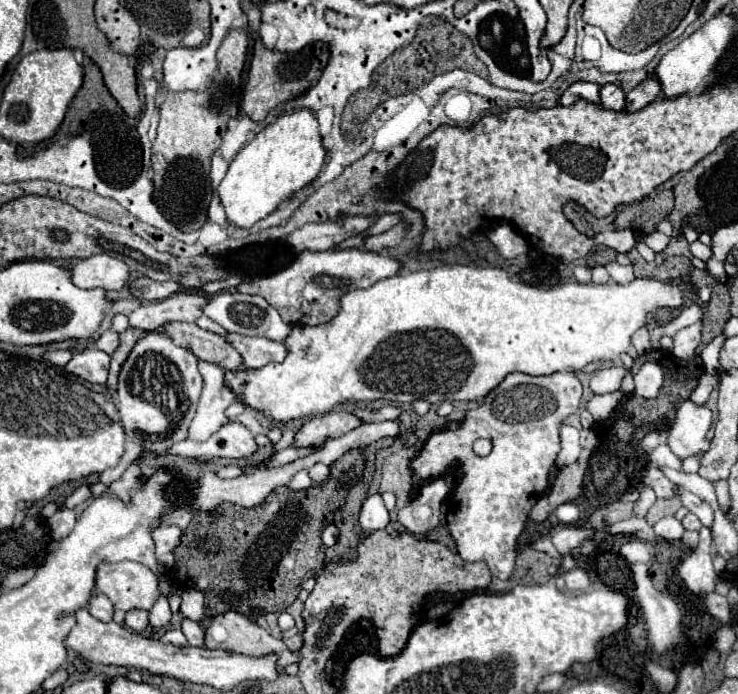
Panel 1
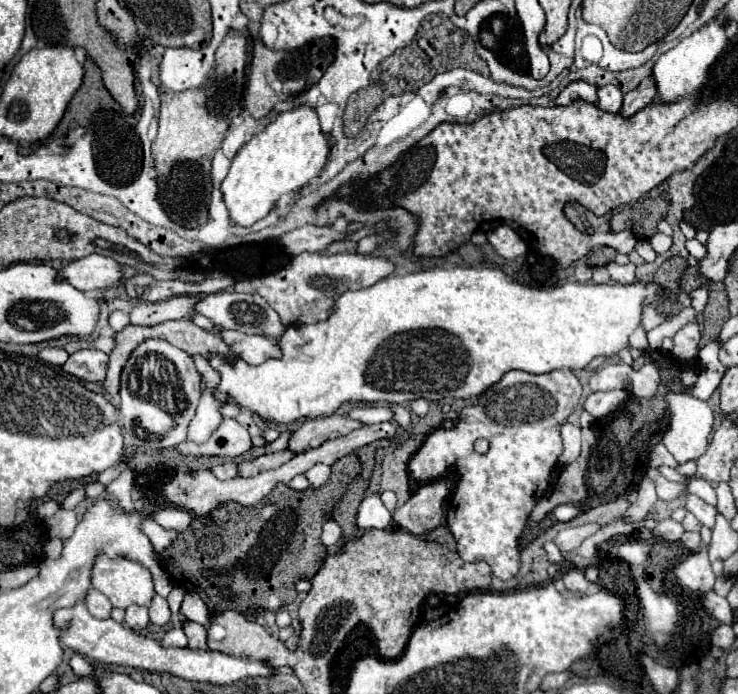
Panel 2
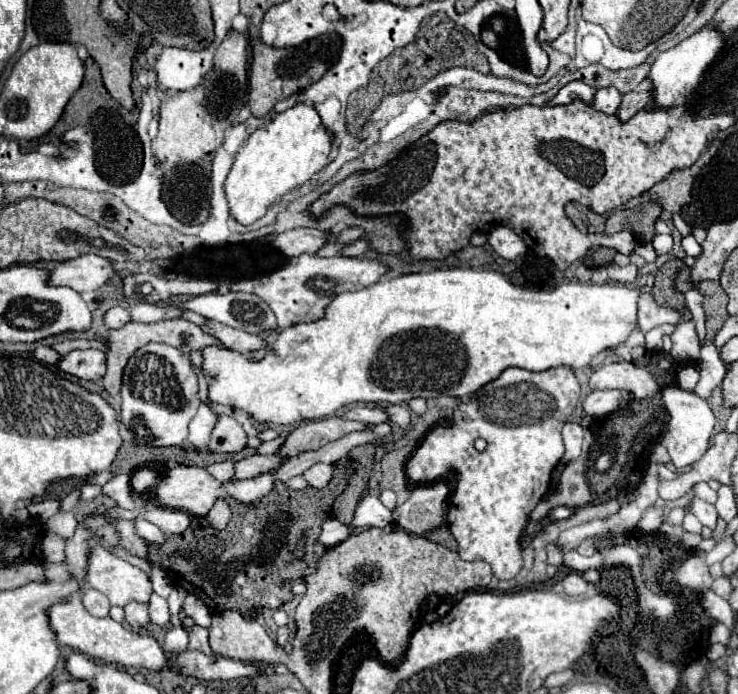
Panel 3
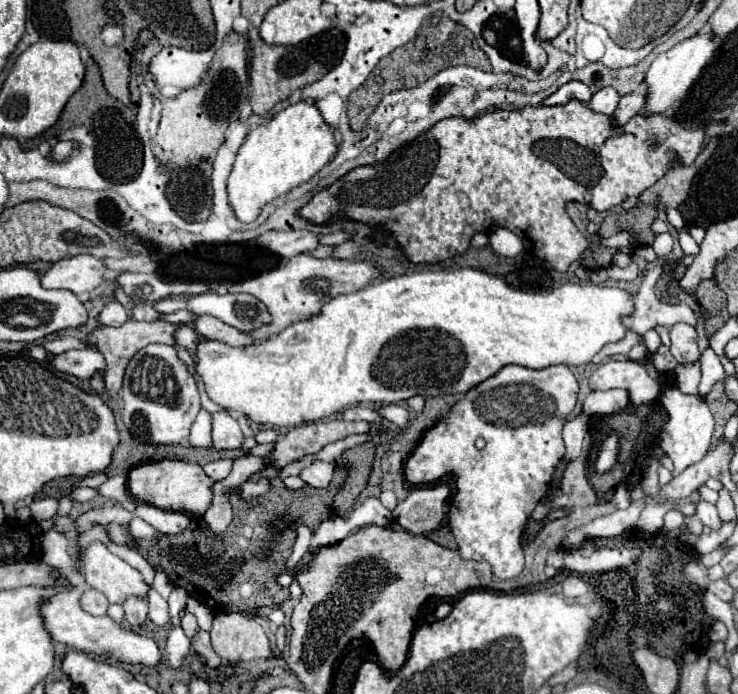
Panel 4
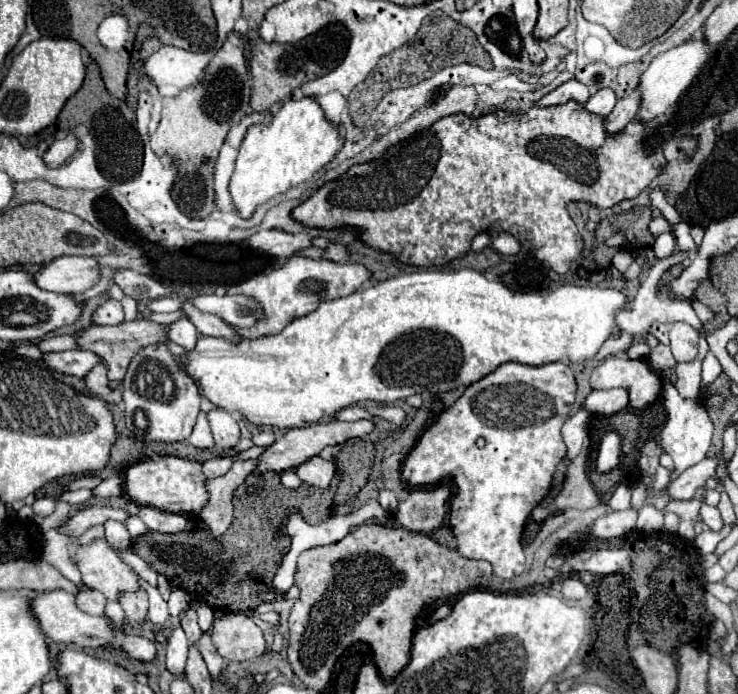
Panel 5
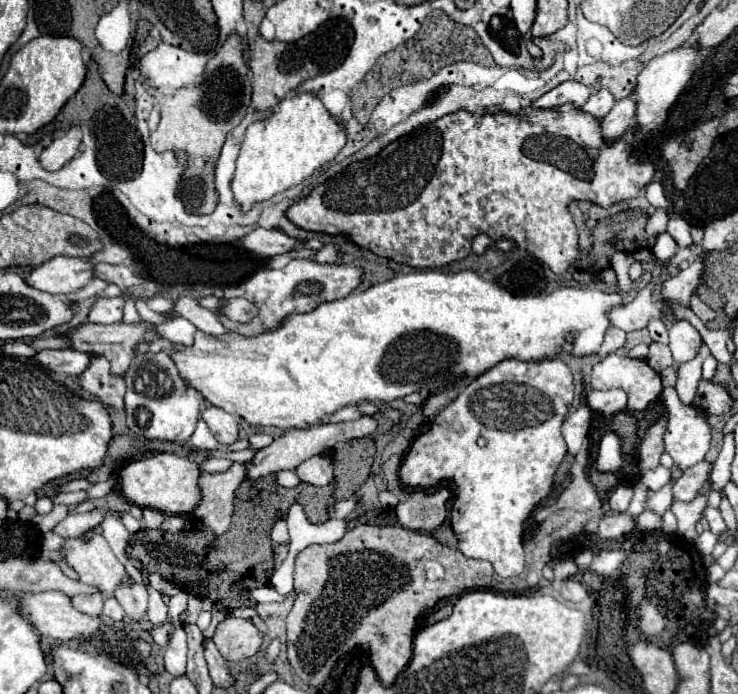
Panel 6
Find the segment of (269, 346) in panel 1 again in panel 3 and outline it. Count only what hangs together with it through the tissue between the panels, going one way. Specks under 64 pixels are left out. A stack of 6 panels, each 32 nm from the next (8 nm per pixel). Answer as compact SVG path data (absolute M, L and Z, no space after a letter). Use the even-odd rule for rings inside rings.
M208 318L204 324L200 324L200 330L208 332L210 336L216 336L224 346L234 348L252 360L262 358L266 352L266 346L268 346L268 342L258 338L256 334L246 334L236 328L228 328L224 324L216 324L216 320L208 320Z

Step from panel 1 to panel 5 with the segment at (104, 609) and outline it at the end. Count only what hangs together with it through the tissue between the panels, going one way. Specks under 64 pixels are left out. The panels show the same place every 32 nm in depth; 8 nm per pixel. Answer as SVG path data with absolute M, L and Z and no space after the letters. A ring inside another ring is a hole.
M96 590L80 592L76 596L76 606L82 612L88 612L90 616L104 616L104 604L106 604L106 598Z

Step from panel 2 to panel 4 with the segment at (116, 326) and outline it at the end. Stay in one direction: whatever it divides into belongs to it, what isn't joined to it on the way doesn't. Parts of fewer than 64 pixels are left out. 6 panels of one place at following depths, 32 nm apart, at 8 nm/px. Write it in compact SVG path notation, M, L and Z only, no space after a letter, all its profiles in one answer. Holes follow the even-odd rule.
M116 300L108 302L108 304L100 310L100 314L98 314L98 322L104 324L104 326L122 326L126 320L128 320L128 318L126 318L126 310L124 310L122 304L116 302Z

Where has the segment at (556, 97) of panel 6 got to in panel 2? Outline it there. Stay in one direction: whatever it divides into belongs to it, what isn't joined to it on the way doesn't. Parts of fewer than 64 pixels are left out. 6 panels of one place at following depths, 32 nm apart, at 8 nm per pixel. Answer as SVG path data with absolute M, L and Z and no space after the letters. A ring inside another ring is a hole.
M570 82L560 94L558 94L558 98L554 100L556 104L562 104L562 106L566 106L566 104L570 104L570 102L574 102L574 100L584 100L584 102L596 102L596 86L592 86L592 84L586 84L586 82Z

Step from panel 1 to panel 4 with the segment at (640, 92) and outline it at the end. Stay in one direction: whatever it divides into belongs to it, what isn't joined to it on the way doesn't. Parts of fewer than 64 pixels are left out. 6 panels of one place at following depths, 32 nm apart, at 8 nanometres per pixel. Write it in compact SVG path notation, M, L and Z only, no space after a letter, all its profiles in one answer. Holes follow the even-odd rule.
M628 94L628 96L622 96L618 106L616 106L616 112L612 114L612 126L614 128L622 128L630 118L634 118L644 106L644 94Z

